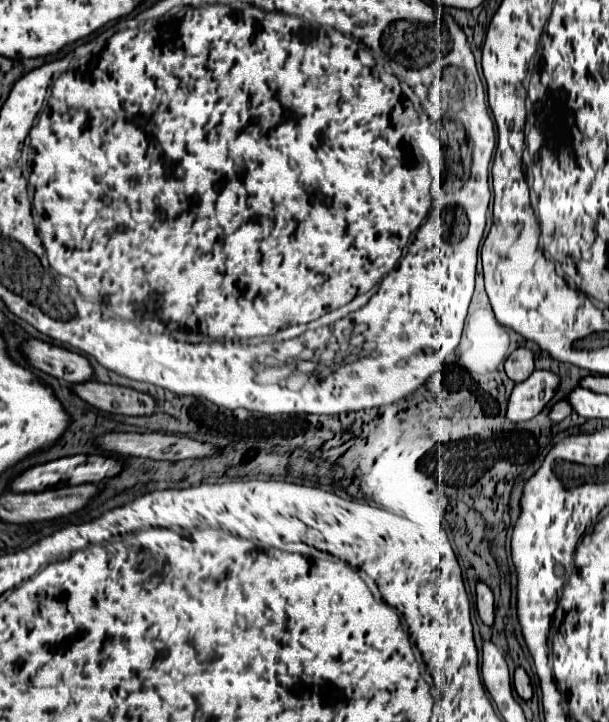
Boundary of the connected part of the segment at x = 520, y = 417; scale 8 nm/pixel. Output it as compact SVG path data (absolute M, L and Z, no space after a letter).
M535 370L525 382L515 384L507 404L507 420L523 422L537 416L553 398L557 384L559 376L547 370Z

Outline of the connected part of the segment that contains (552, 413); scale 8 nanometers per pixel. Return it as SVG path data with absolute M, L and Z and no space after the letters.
M557 402L557 404L553 404L551 406L551 410L549 410L549 420L551 422L561 422L563 418L567 418L571 414L571 406L569 406L569 402Z

